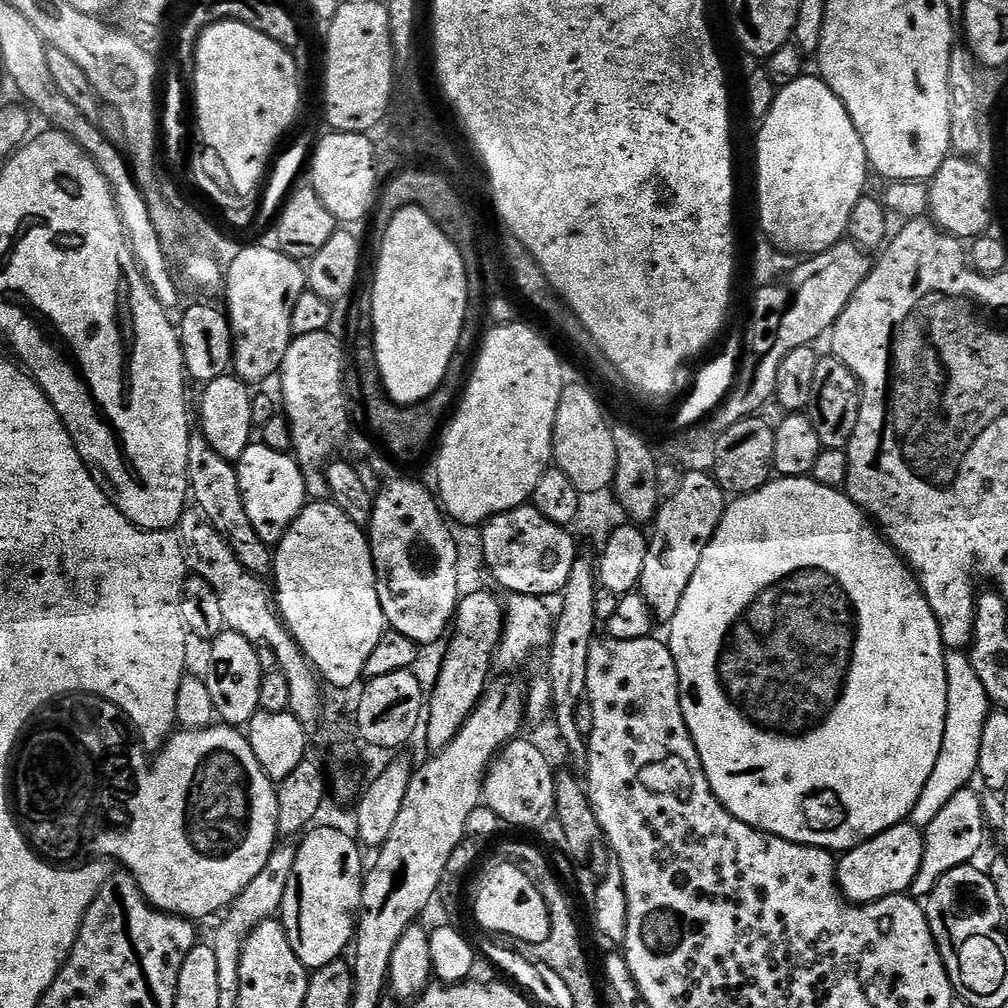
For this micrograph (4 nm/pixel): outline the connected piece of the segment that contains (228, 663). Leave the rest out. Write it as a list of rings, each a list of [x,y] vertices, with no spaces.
[[[226,630],[218,639],[211,641],[210,648],[216,680],[208,680],[208,689],[210,698],[214,698],[217,717],[228,726],[247,726],[254,714],[260,711],[258,690],[262,690],[262,678],[265,673],[259,666],[257,647],[242,638],[242,634]]]

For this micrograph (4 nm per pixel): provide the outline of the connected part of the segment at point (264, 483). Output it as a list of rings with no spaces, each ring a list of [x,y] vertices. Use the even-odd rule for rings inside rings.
[[[253,442],[235,461],[235,465],[238,490],[242,490],[242,506],[246,506],[246,515],[250,517],[258,538],[270,546],[279,544],[310,500],[300,463],[295,455],[270,450],[270,446],[263,442]]]

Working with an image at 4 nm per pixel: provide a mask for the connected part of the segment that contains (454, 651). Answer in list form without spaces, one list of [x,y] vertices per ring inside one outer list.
[[[490,590],[460,598],[456,607],[456,619],[450,632],[452,645],[444,652],[436,685],[430,688],[426,700],[426,728],[428,724],[428,744],[433,753],[438,753],[462,730],[466,718],[484,697],[494,672],[496,651],[504,632],[505,605]]]

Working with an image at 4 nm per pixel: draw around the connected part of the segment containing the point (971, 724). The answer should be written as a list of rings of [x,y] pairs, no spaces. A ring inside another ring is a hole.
[[[960,650],[949,651],[946,655],[946,730],[942,738],[942,750],[938,754],[938,762],[934,762],[934,770],[930,778],[926,778],[926,786],[922,786],[922,794],[912,808],[910,820],[917,828],[921,830],[927,828],[930,822],[934,822],[938,810],[942,810],[942,806],[946,806],[946,802],[950,802],[950,798],[954,798],[958,790],[969,787],[977,779],[978,750],[982,750],[982,730],[986,730],[989,711],[986,686],[982,686],[978,674],[974,674],[974,666],[967,655]]]

